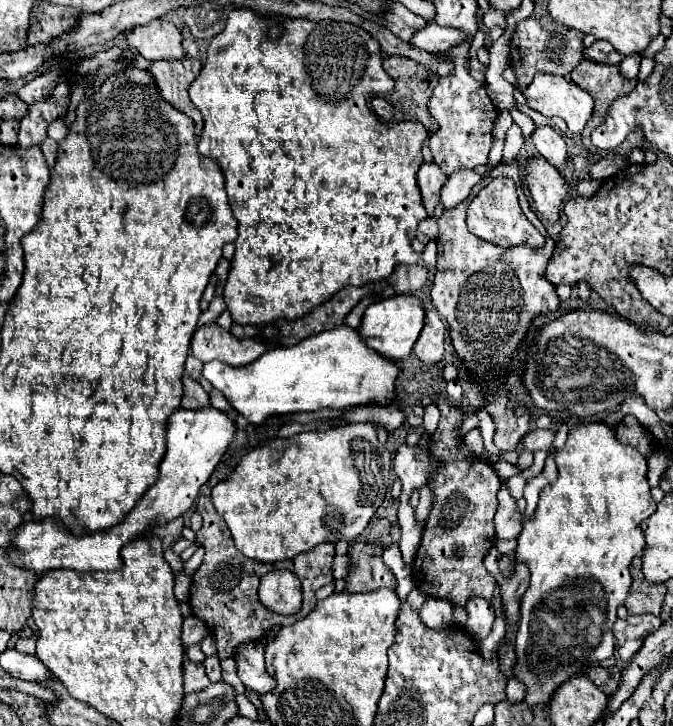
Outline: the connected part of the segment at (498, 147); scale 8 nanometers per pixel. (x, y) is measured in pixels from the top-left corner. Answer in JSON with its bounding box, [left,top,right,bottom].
[489,140,504,167]

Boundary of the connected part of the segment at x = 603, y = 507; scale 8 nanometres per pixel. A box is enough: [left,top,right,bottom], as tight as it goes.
[510,422,656,708]

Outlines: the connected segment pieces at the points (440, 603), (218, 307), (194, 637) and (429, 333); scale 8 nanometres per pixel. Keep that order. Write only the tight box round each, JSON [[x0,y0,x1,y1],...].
[[420,598,454,630],[198,296,226,326],[182,616,210,646],[414,310,446,364]]

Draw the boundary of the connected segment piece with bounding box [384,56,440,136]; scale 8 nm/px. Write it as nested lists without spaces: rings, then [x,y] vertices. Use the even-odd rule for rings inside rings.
[[[388,56],[384,60],[384,70],[396,82],[394,92],[386,96],[386,99],[397,108],[392,121],[397,121],[398,118],[400,120],[412,118],[420,121],[431,136],[436,132],[437,124],[428,113],[427,103],[434,86],[440,82],[440,76],[432,74],[424,64],[418,64],[416,60],[404,58],[404,56]],[[408,105],[410,105],[410,111],[407,108]]]

